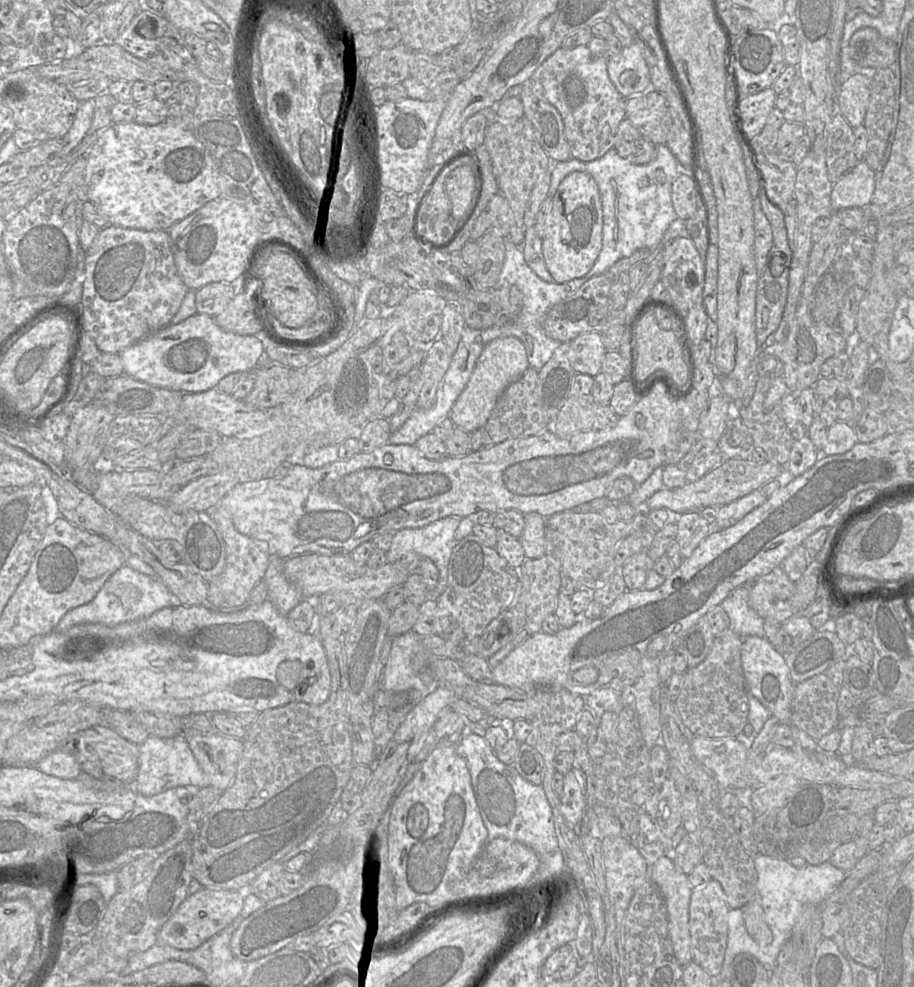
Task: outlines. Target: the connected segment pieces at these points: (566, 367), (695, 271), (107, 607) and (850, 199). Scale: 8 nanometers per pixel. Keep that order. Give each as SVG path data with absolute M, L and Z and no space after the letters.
M570 342L561 343L542 369L537 371L529 367L518 380L505 389L483 427L490 439L490 445L499 444L508 439L538 435L545 430L552 429L553 420L570 395L573 378L576 374L569 360L569 350Z
M677 237L664 250L664 265L660 282L670 296L671 308L686 316L688 310L696 304L702 304L705 281L705 260L700 257L693 241L689 237Z
M125 564L104 584L90 602L69 610L59 621L55 630L64 631L85 623L115 626L124 622L147 618L155 612L181 605L178 598L158 578L142 574Z
M864 161L845 173L833 184L831 205L835 211L864 208L871 204L875 191L875 171Z

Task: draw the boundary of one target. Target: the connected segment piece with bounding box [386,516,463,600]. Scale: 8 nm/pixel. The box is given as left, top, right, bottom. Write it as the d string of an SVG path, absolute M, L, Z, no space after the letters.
M449 516L420 528L404 528L394 532L390 549L386 552L387 562L395 563L407 552L415 552L431 559L439 570L437 587L428 592L427 599L437 600L448 585L448 566L452 551L457 544L455 531L463 517Z

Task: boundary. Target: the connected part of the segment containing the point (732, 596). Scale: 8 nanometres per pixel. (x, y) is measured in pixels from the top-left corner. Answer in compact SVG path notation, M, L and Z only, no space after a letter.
M749 586L733 590L720 604L729 617L729 628L741 638L765 637L764 620L748 604Z

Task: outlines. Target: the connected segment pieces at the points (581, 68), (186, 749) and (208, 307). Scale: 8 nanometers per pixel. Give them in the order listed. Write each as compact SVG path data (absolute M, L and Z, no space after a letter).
M587 45L575 48L560 47L534 71L530 82L536 96L542 96L560 113L571 158L579 161L592 161L600 158L609 149L613 148L618 126L626 118L626 98L618 92L611 82L605 57L594 55Z
M182 734L172 738L149 736L139 745L139 770L133 784L136 792L153 796L171 788L189 785L203 788L209 786L209 781Z
M209 283L196 291L197 311L215 317L224 311L234 296L231 283Z

